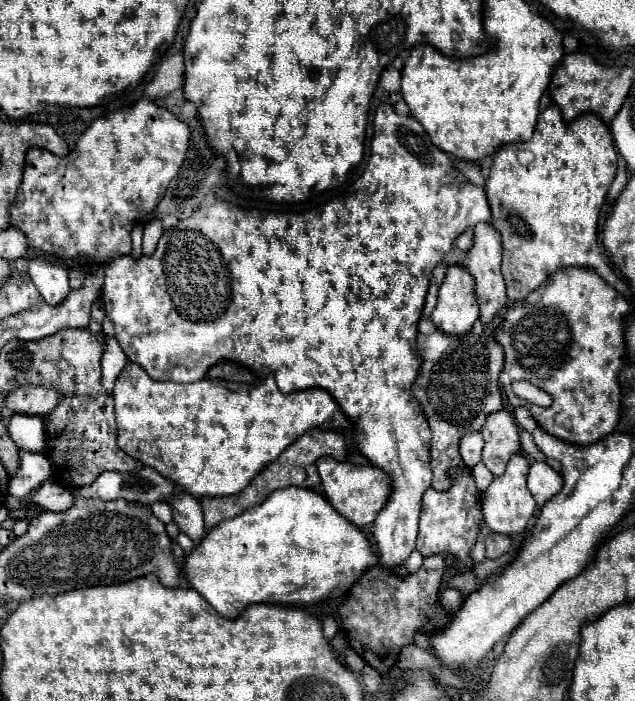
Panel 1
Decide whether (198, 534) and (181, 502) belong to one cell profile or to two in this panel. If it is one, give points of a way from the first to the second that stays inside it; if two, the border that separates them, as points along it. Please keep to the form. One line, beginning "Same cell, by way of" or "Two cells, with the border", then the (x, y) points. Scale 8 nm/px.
Same cell, by way of (196, 525)

